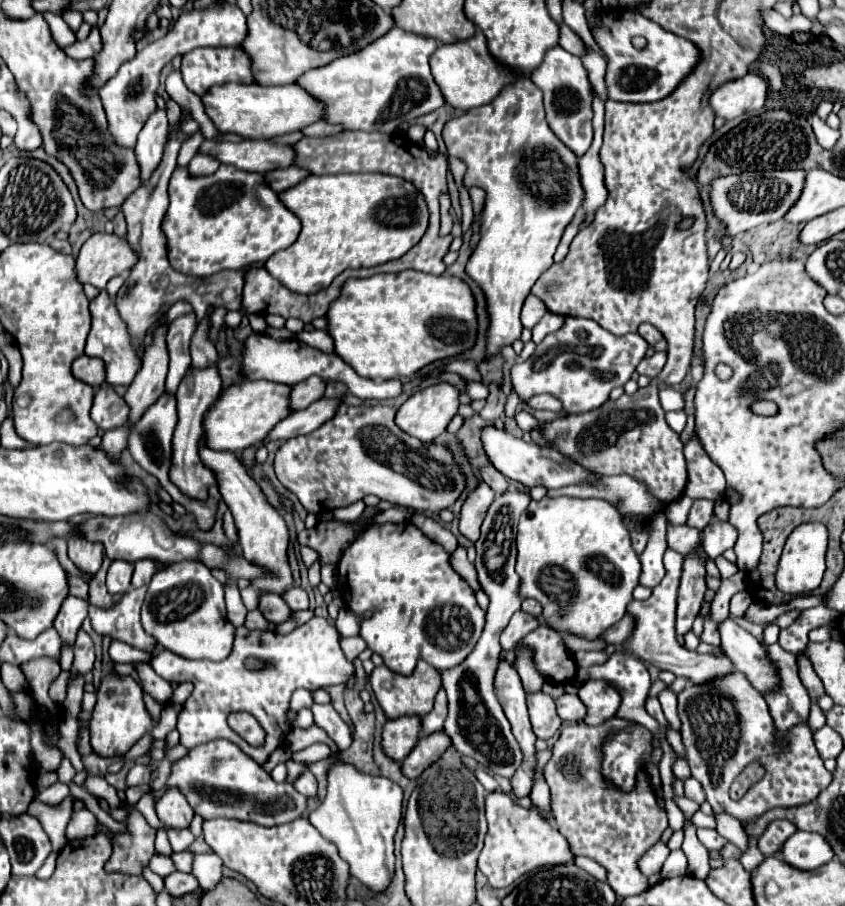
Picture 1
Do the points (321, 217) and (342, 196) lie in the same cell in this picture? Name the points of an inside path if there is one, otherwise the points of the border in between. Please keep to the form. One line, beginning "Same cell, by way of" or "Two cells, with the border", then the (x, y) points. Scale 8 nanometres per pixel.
Same cell, by way of (334, 207)

